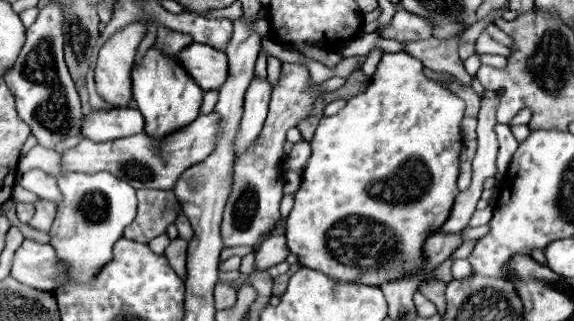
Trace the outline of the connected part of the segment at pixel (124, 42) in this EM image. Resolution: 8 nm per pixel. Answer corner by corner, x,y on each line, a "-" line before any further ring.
142,21
130,23
126,27
122,27
120,31
116,31
100,49
98,53
98,63
96,63
96,71
94,71
94,79
96,79
96,89
102,95
102,99
106,99
112,107
128,107
130,99
132,99
132,89
130,89
130,71
134,67
134,57
138,51
140,41
144,39
148,27

